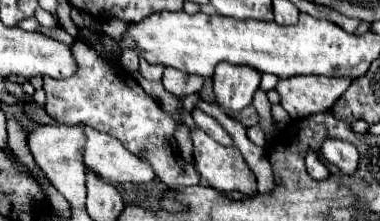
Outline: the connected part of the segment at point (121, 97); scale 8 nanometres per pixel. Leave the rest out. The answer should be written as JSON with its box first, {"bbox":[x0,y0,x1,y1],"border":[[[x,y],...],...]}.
{"bbox":[43,40,199,188],"border":[[[75,40],[71,46],[77,58],[79,70],[75,76],[65,80],[55,80],[45,76],[43,90],[47,94],[45,110],[63,124],[87,124],[99,132],[117,138],[129,152],[143,154],[155,171],[157,180],[169,188],[195,186],[199,184],[197,170],[181,158],[175,140],[175,120],[153,102],[151,96],[131,78],[117,62],[99,58],[85,42]]]}

